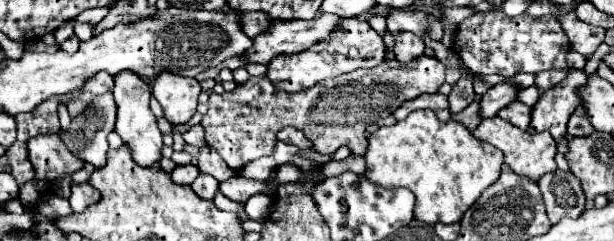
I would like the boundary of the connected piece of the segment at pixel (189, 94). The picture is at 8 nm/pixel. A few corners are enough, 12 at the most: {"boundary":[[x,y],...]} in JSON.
{"boundary":[[160,73],[152,93],[170,123],[196,113],[202,87],[192,77]]}

